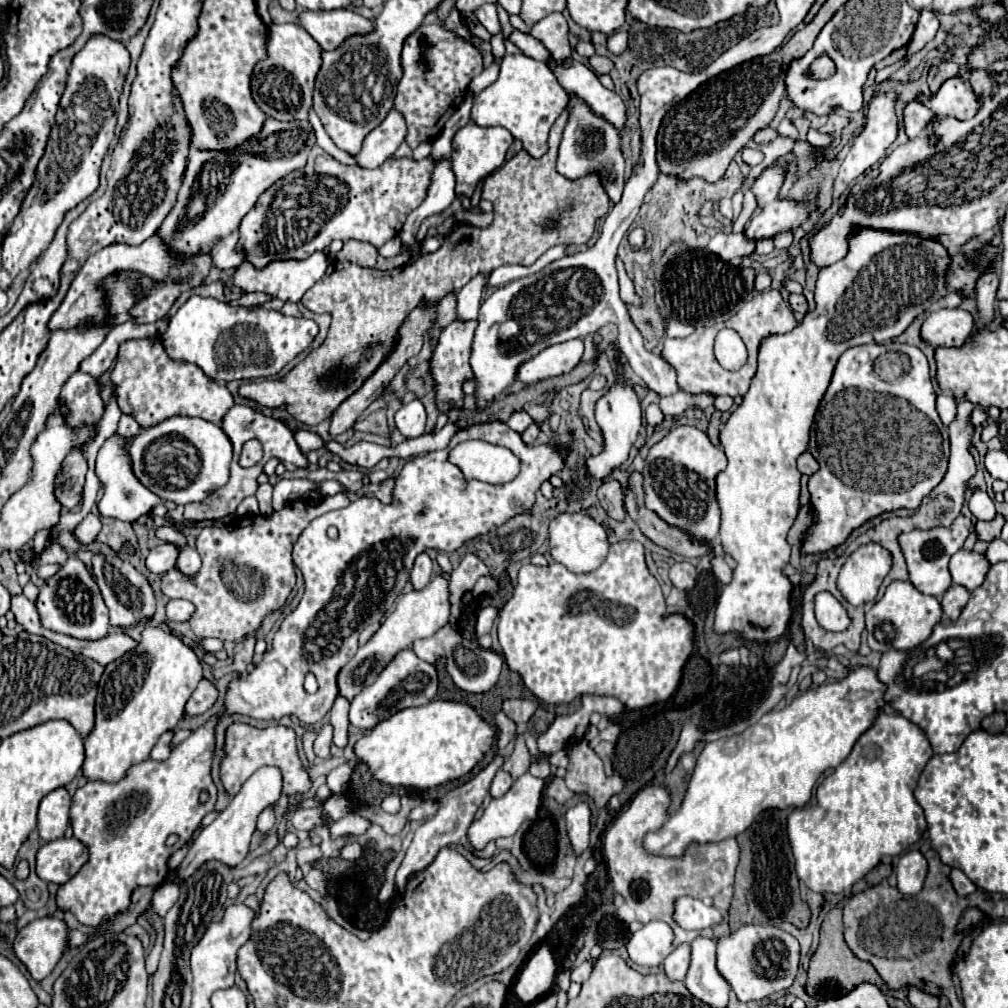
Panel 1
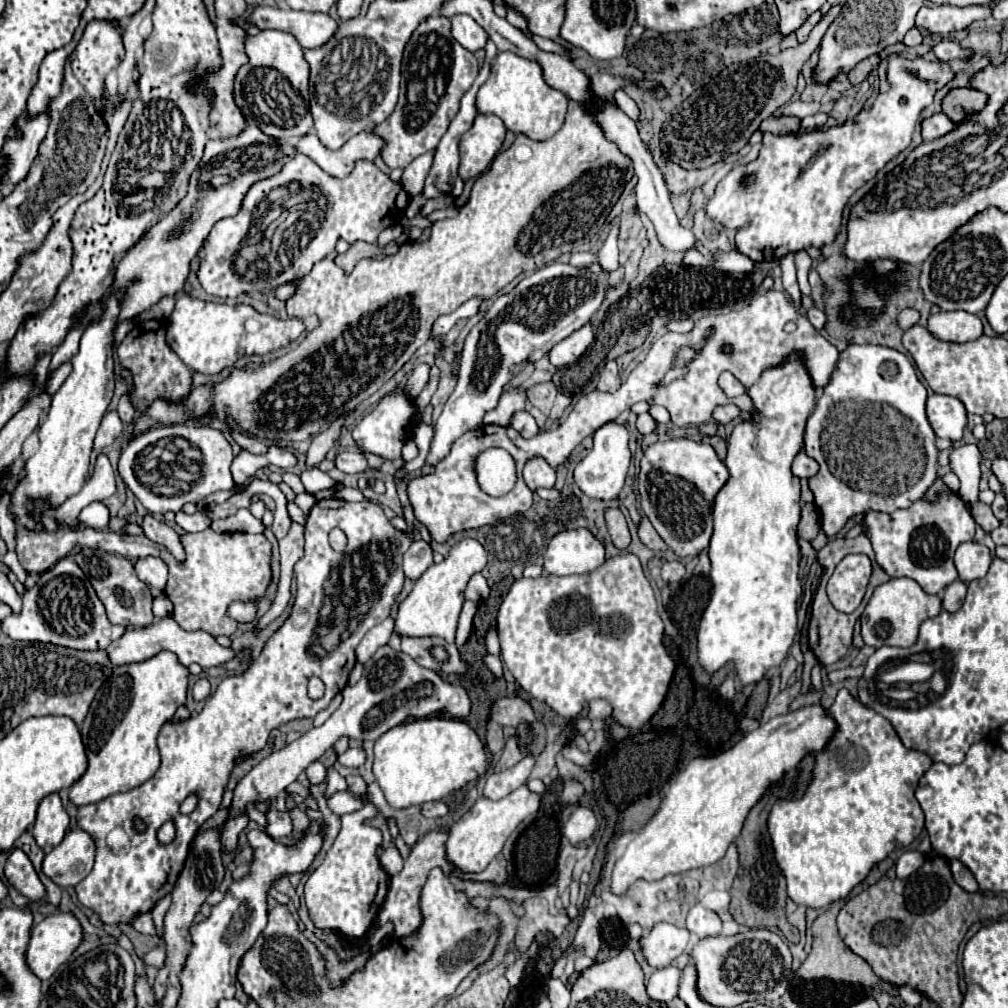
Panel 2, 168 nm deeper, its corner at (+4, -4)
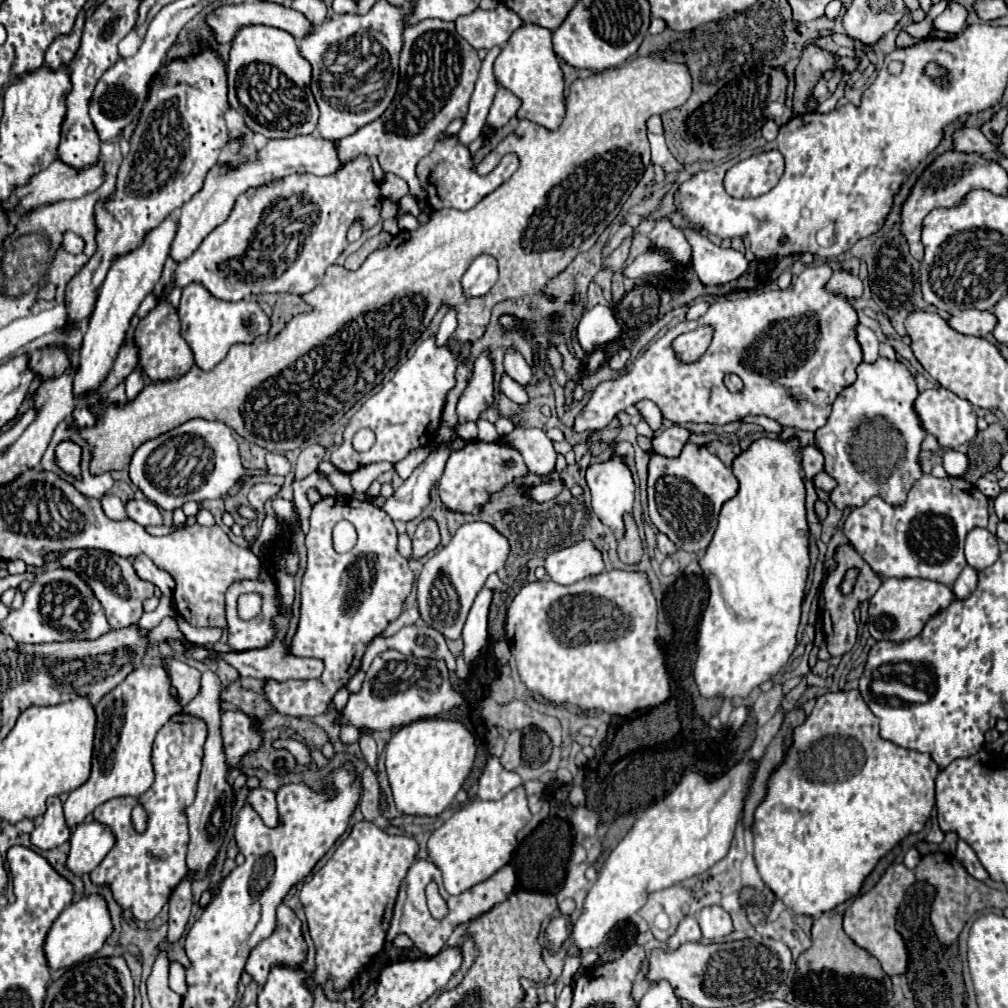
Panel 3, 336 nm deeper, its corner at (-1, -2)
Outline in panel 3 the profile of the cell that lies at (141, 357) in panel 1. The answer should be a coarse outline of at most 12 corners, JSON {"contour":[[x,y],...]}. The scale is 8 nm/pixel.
{"contour":[[170,302],[134,330],[140,366],[152,382],[194,364]]}

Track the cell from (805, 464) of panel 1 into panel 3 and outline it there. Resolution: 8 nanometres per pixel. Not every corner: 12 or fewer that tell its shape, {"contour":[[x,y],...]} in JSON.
{"contour":[[816,446],[802,448],[802,468],[808,480],[824,470]]}

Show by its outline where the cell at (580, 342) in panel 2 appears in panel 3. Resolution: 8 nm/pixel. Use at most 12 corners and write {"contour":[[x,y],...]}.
{"contour":[[612,308],[586,310],[576,340],[586,354],[620,336]]}

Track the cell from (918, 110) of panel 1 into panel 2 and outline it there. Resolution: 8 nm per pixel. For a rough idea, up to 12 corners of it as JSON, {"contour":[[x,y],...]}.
{"contour":[[943,112],[923,122],[923,140],[949,134],[955,124]]}

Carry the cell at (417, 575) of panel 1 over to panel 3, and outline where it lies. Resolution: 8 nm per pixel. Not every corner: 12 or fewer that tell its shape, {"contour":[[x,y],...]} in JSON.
{"contour":[[424,520],[412,538],[412,558],[436,550],[440,532],[434,520]]}

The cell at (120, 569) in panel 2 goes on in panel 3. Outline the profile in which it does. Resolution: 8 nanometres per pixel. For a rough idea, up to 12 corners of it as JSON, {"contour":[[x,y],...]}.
{"contour":[[68,550],[114,630],[136,624],[154,584],[128,558]]}

